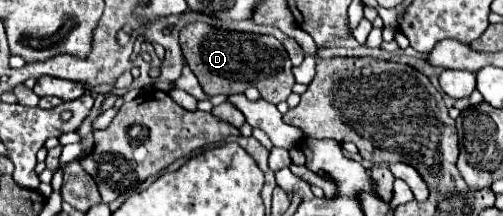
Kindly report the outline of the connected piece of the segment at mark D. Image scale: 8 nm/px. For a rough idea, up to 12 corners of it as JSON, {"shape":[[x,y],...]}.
{"shape":[[188,23],[180,47],[206,95],[258,87],[278,105],[292,63],[272,35]]}

